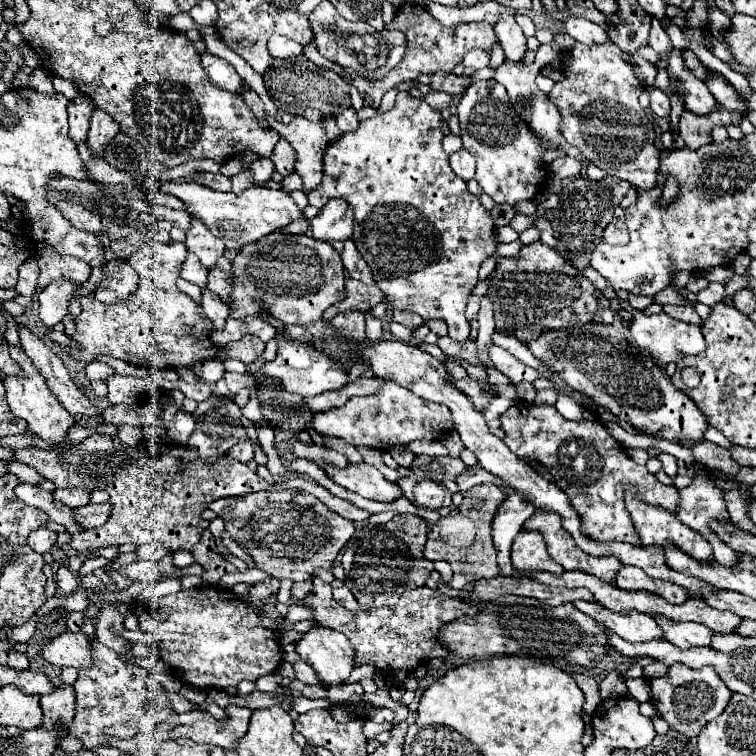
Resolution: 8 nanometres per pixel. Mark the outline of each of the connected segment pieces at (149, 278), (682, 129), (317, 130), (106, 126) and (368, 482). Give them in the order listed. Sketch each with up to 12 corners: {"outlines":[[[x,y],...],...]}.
{"outlines":[[[183,242],[129,258],[129,302],[85,296],[67,352],[135,366],[193,368],[221,352],[245,366],[257,336],[215,346],[175,278]],[[723,106],[709,114],[685,110],[679,134],[687,148],[711,142],[715,126],[741,124],[741,112]],[[325,118],[265,119],[297,150],[303,190],[321,184]],[[95,108],[87,146],[95,158],[105,158],[105,146],[119,126],[107,112]],[[361,462],[339,468],[327,476],[363,498],[391,502],[401,488]]]}

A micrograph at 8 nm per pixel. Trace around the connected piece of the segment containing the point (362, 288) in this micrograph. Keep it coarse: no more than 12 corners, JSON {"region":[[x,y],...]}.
{"region":[[347,278],[347,298],[325,310],[323,320],[337,312],[369,310],[385,302],[377,284],[365,286]]}

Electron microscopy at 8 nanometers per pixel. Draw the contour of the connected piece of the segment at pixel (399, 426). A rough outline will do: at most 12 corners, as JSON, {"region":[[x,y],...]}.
{"region":[[385,382],[313,420],[319,434],[389,450],[455,430],[443,404]]}

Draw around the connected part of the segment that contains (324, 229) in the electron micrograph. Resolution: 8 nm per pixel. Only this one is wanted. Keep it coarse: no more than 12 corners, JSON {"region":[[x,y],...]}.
{"region":[[331,198],[311,220],[317,240],[353,234],[353,210]]}

